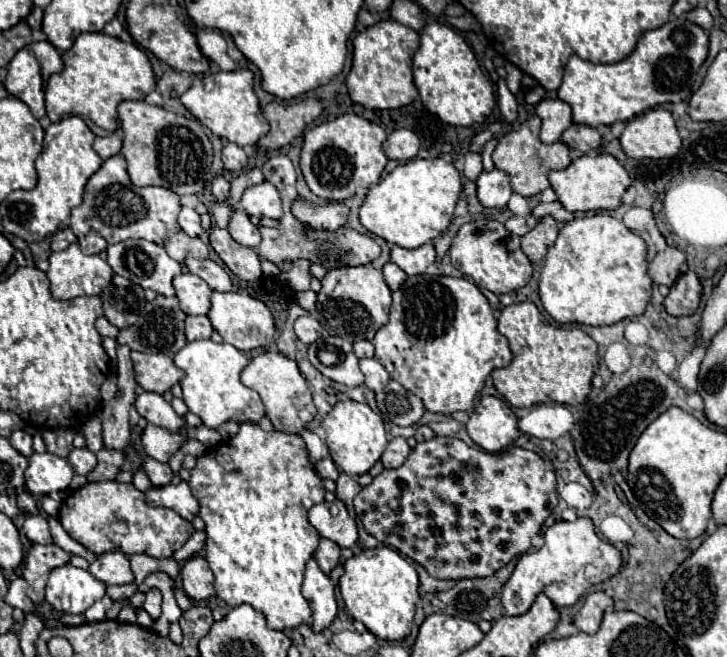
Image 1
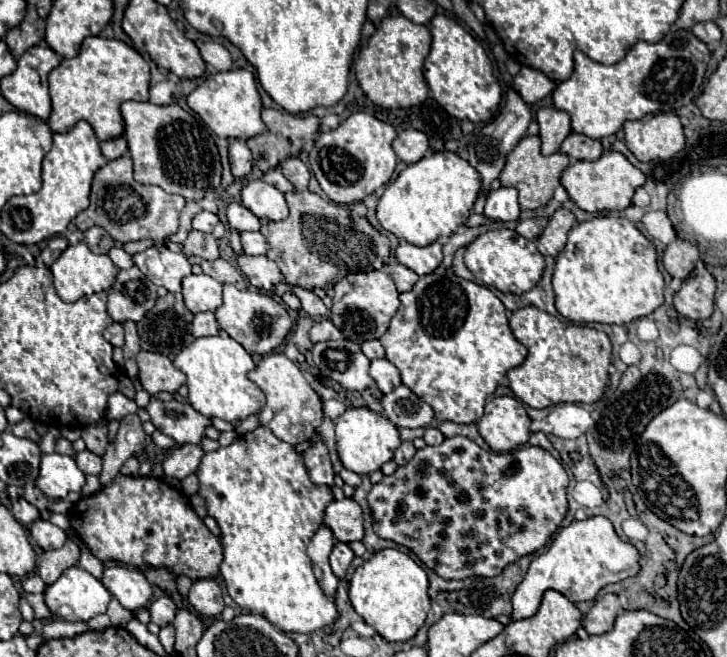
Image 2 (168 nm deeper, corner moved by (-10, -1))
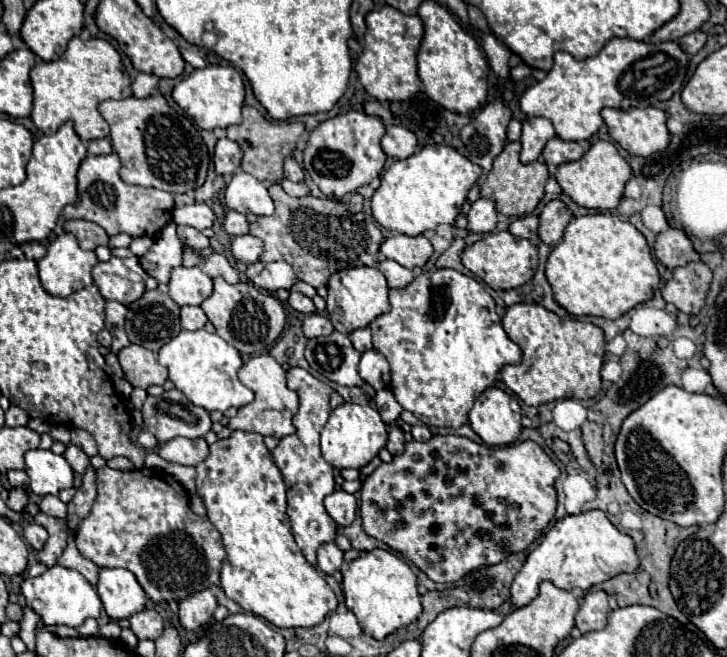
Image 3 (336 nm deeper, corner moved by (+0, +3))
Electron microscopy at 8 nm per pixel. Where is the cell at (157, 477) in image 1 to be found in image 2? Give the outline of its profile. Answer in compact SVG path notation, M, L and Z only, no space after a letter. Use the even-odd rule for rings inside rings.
M180 445L176 447L170 457L162 463L164 475L172 479L184 479L190 473L196 473L204 451L198 445Z

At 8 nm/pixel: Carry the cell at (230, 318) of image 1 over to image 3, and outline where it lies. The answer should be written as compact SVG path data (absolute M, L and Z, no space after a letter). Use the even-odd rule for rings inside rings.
M222 277L214 279L214 293L204 299L200 307L208 321L216 327L216 335L236 347L242 355L258 355L268 351L286 325L286 315L278 297L258 291L250 283L230 285Z

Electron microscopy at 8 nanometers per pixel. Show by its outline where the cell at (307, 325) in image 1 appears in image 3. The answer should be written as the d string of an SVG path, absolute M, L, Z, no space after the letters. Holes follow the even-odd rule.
M310 313L302 321L302 331L308 339L314 339L314 337L320 337L320 335L330 335L334 331L334 327L332 327L332 323L326 315Z

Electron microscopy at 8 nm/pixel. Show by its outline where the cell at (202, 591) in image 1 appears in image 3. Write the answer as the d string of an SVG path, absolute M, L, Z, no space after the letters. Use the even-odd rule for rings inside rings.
M204 589L196 595L190 595L188 599L180 601L180 611L178 611L178 619L180 625L186 631L196 631L200 629L204 623L212 621L214 617L214 609L216 609L216 597L210 589Z

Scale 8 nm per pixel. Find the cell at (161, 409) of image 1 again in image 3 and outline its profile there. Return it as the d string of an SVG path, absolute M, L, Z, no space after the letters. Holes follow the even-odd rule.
M178 389L164 391L160 397L148 397L142 407L146 429L166 443L174 437L204 437L210 427L210 415L204 407L194 407Z

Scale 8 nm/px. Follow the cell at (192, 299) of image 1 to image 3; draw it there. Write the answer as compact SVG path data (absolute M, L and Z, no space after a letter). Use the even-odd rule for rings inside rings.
M176 267L170 277L170 297L182 305L200 305L212 293L212 279L198 267Z

